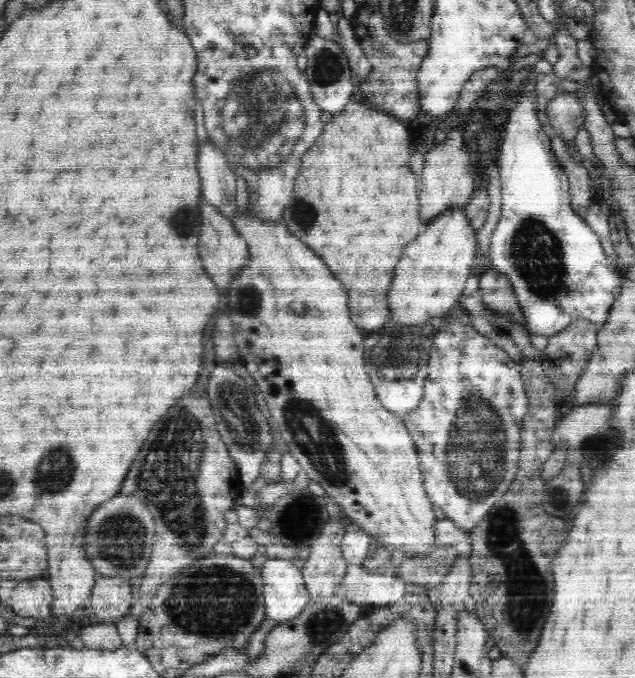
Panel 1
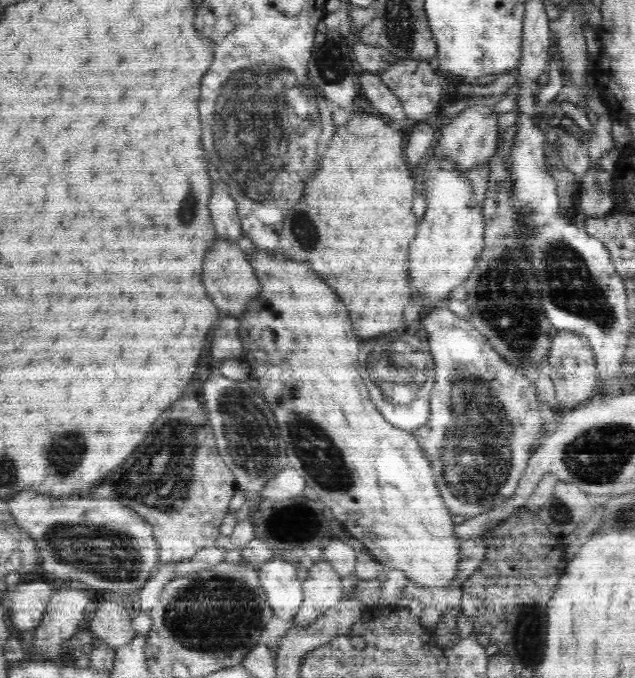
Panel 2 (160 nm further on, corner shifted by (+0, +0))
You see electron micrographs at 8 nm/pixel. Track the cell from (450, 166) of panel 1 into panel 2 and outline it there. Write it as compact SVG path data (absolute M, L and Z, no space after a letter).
M474 105L463 109L456 117L449 120L442 129L442 135L435 148L435 154L440 157L448 157L454 161L454 165L460 171L467 172L474 165L487 163L495 153L498 142L498 115L494 111L494 105Z

